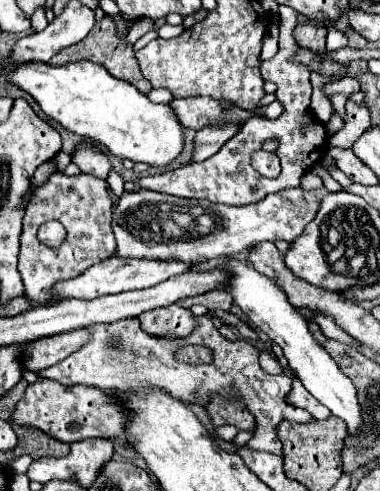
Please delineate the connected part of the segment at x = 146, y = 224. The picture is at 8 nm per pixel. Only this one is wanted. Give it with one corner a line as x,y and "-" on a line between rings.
289,188
275,194
269,194
261,202
249,206
227,206
227,204
213,204
209,200
187,200
179,196
169,196
153,190
137,190
125,192
113,212
113,234
117,240
117,256
123,258
175,258
175,260
211,260
215,256
233,256
241,250
247,250
259,242
277,242
287,240
293,242
305,226
315,218
319,210
319,200
303,190
303,188

